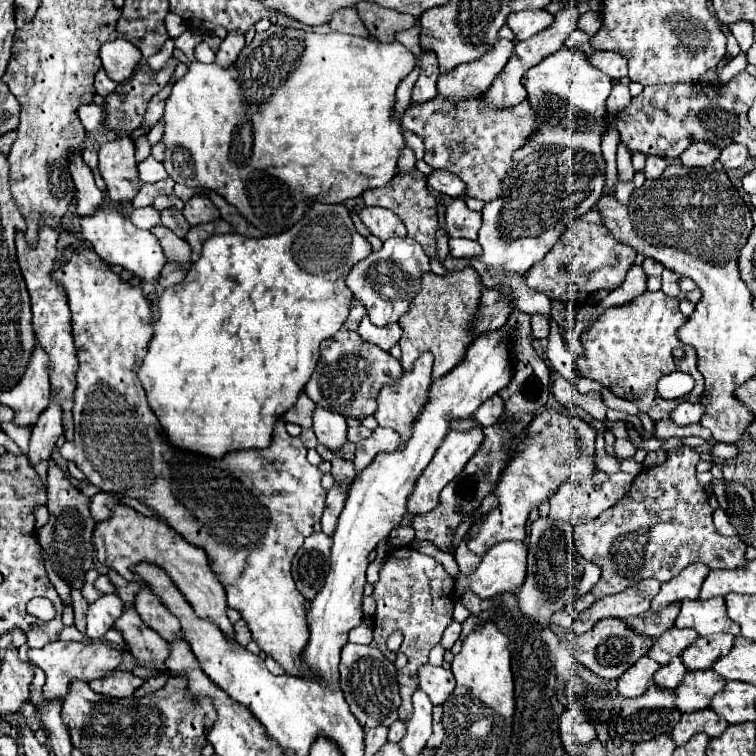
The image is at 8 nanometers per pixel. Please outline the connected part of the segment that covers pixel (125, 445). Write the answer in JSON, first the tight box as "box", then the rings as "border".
{"box":[56,238,326,674],"border":[[[60,238],[60,244],[74,244],[78,248],[72,258],[56,270],[56,282],[60,282],[68,294],[72,336],[80,360],[74,392],[74,440],[60,448],[60,456],[72,460],[100,490],[136,498],[152,508],[160,520],[168,522],[188,542],[204,548],[214,572],[226,588],[228,606],[242,614],[252,632],[252,640],[268,656],[276,658],[276,662],[282,662],[286,672],[302,674],[298,656],[308,642],[306,600],[296,590],[290,566],[294,554],[304,538],[314,532],[314,524],[320,522],[326,508],[326,490],[320,484],[322,472],[306,460],[306,446],[300,438],[286,432],[286,422],[282,418],[276,420],[272,444],[264,450],[248,448],[228,452],[224,458],[216,460],[172,446],[158,416],[148,406],[146,392],[136,376],[152,338],[150,302],[144,298],[140,286],[122,282],[120,276],[104,266],[96,252],[84,248],[78,238]]]}

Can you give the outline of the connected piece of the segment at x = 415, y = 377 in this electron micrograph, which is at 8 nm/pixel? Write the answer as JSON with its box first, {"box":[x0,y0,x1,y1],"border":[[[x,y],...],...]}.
{"box":[376,352,432,438],"border":[[[424,352],[416,362],[412,370],[404,370],[402,376],[392,384],[392,386],[384,386],[376,398],[378,402],[378,410],[376,410],[376,420],[380,426],[388,426],[394,428],[396,432],[400,432],[402,438],[408,438],[408,430],[412,426],[412,418],[416,418],[416,414],[420,414],[420,406],[424,406],[424,394],[428,394],[428,386],[432,382],[430,372],[432,372],[432,354]]]}

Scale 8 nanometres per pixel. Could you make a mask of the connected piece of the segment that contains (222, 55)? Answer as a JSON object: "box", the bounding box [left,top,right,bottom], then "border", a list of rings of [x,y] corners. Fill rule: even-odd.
{"box":[216,32,244,66],"border":[[[228,32],[228,36],[222,40],[222,44],[216,52],[216,62],[220,66],[230,66],[238,58],[242,48],[244,48],[244,34]]]}

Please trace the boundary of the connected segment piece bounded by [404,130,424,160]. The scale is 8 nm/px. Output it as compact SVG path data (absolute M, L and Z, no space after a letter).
M404 130L404 136L406 136L406 146L414 152L414 156L416 156L418 160L422 160L422 158L424 158L424 144L422 144L422 140L420 140L416 134L406 132L406 130Z

